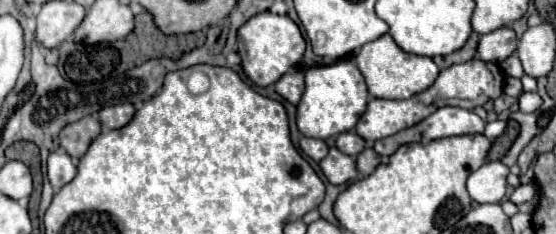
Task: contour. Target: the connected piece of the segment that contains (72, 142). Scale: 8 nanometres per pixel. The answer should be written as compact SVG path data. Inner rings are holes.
M89 114L69 126L65 126L65 130L61 130L59 134L59 144L61 148L71 156L71 158L81 158L91 140L95 140L101 132L101 122L95 114Z

